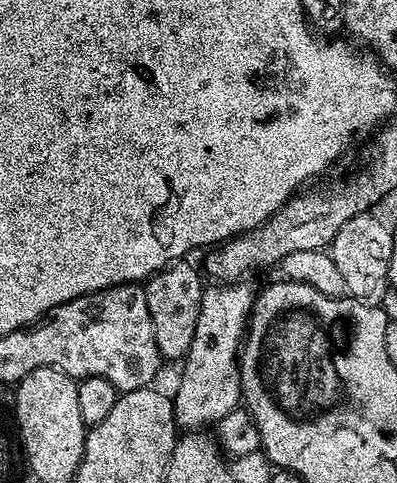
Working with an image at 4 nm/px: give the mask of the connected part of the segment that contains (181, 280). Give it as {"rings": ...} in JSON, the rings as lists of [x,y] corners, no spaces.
{"rings":[[[174,260],[170,266],[164,266],[156,274],[152,274],[143,286],[147,296],[147,312],[151,312],[151,324],[155,328],[155,344],[159,344],[159,352],[162,359],[184,359],[187,351],[191,348],[191,340],[195,340],[195,320],[199,320],[199,308],[201,297],[205,291],[203,274],[189,263],[189,260]]]}

